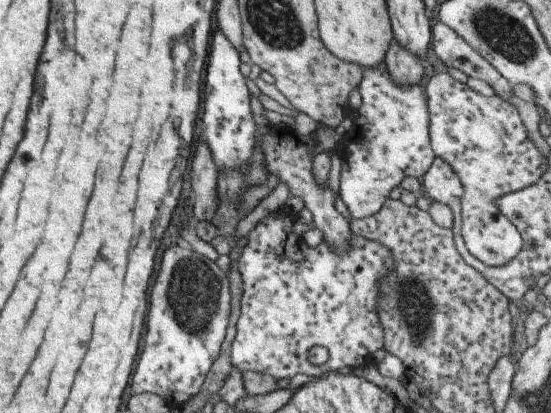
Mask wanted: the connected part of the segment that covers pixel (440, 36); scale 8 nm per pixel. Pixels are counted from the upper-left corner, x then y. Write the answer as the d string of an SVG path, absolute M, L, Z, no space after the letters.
M439 22L431 30L432 47L436 55L447 67L456 67L466 73L468 77L475 77L486 81L495 94L505 100L510 99L513 86L498 70L490 65L487 58L482 57L465 39L462 39L445 23Z

